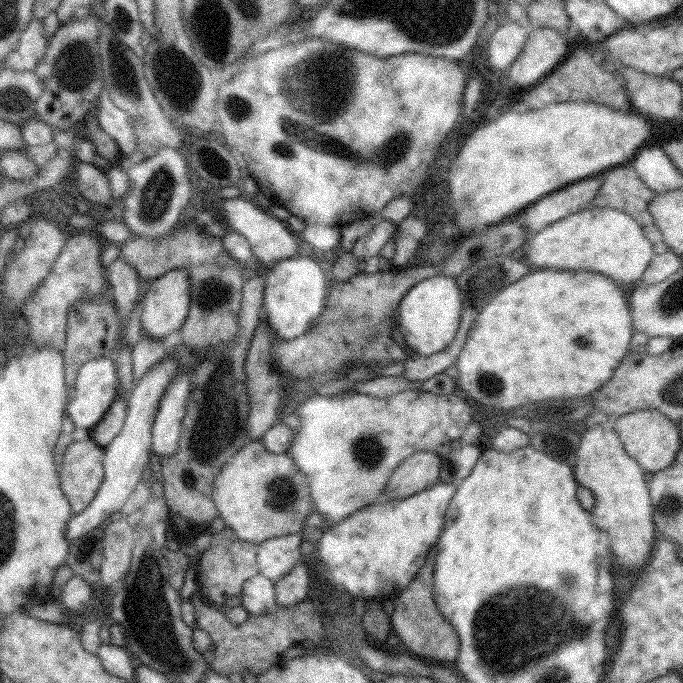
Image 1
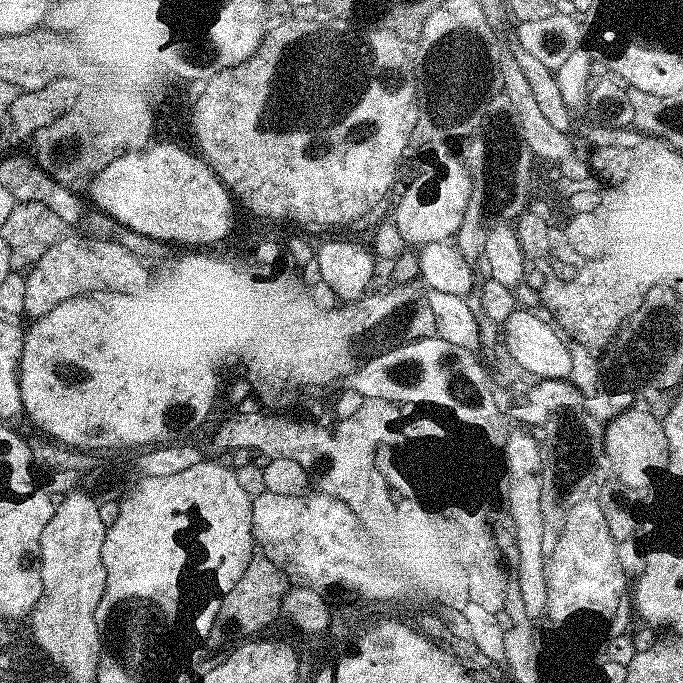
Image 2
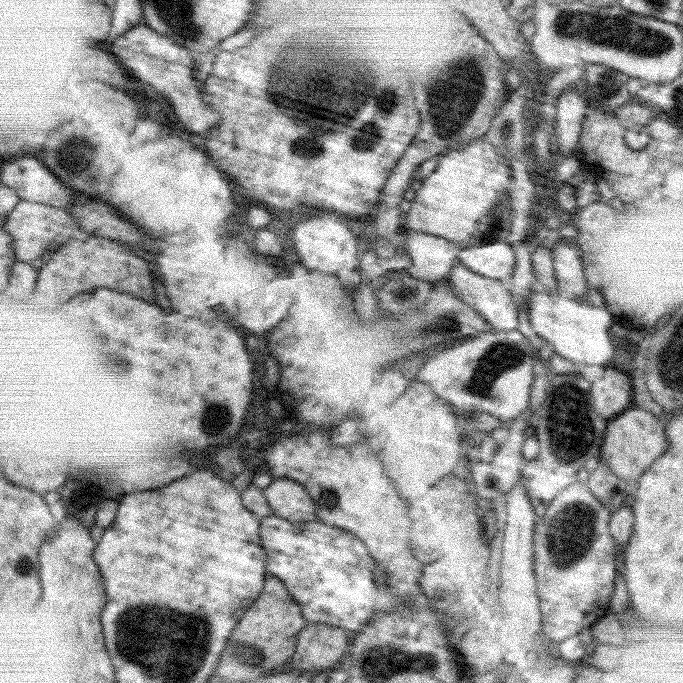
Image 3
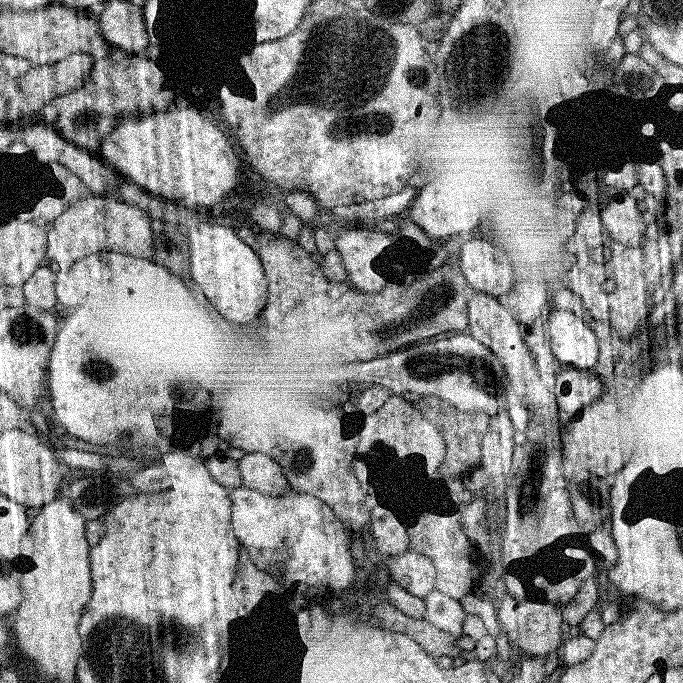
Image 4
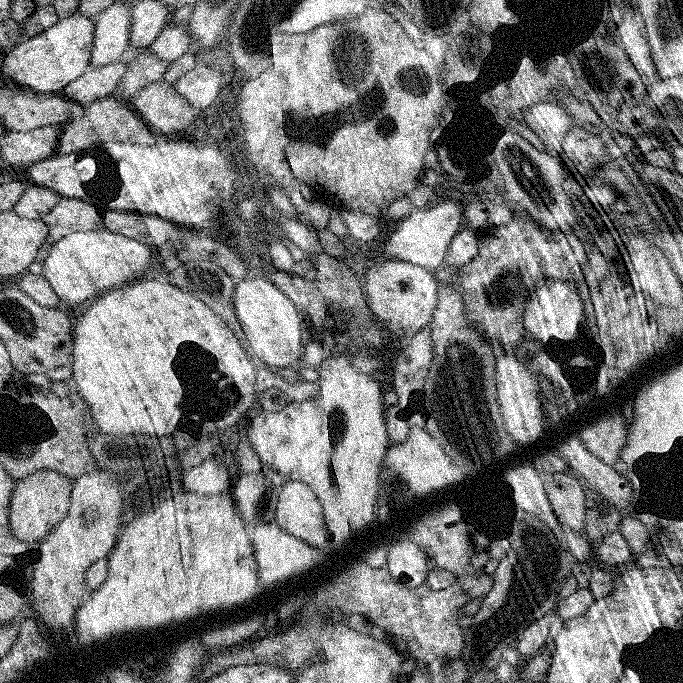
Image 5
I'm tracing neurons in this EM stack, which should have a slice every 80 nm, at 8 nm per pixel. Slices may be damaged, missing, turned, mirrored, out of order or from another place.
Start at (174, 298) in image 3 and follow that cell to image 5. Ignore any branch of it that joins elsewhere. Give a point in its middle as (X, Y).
(271, 324)

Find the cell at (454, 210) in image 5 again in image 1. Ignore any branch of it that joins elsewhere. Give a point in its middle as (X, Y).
(268, 237)

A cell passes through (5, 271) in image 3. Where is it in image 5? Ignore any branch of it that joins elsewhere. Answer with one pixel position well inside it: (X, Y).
(9, 240)

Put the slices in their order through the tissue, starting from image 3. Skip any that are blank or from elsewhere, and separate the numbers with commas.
3, 2, 4, 1, 5

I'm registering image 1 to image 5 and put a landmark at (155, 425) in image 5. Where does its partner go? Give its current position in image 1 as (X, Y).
(551, 390)

